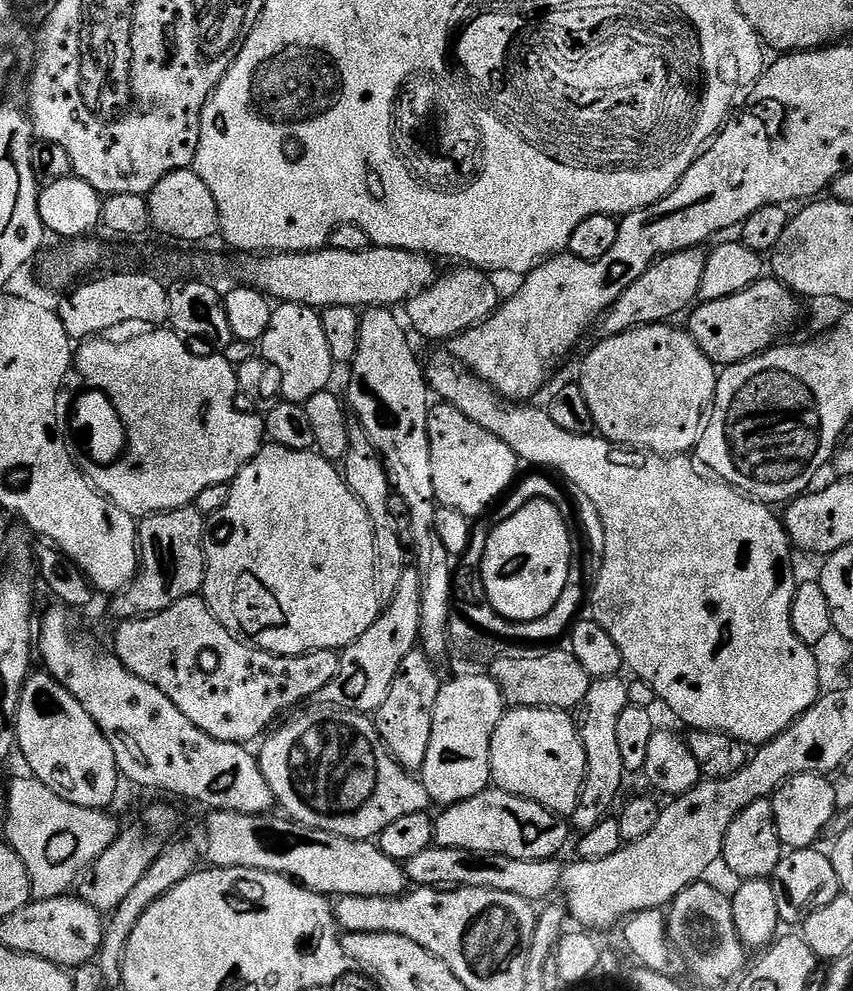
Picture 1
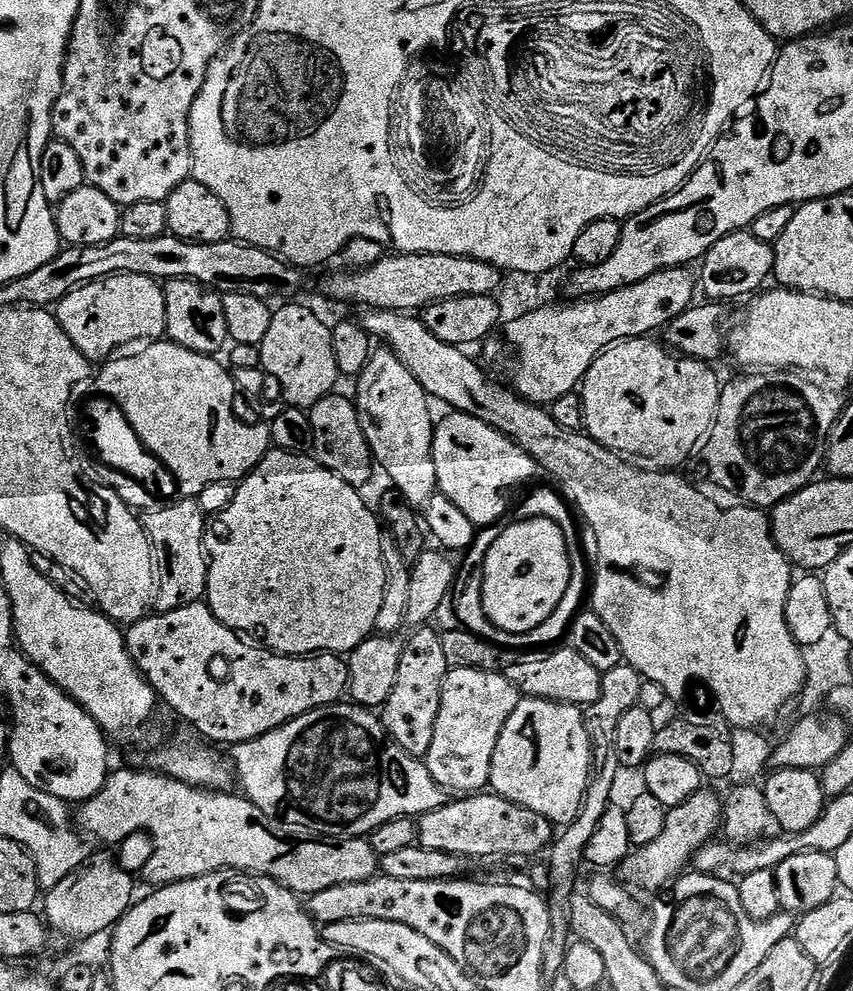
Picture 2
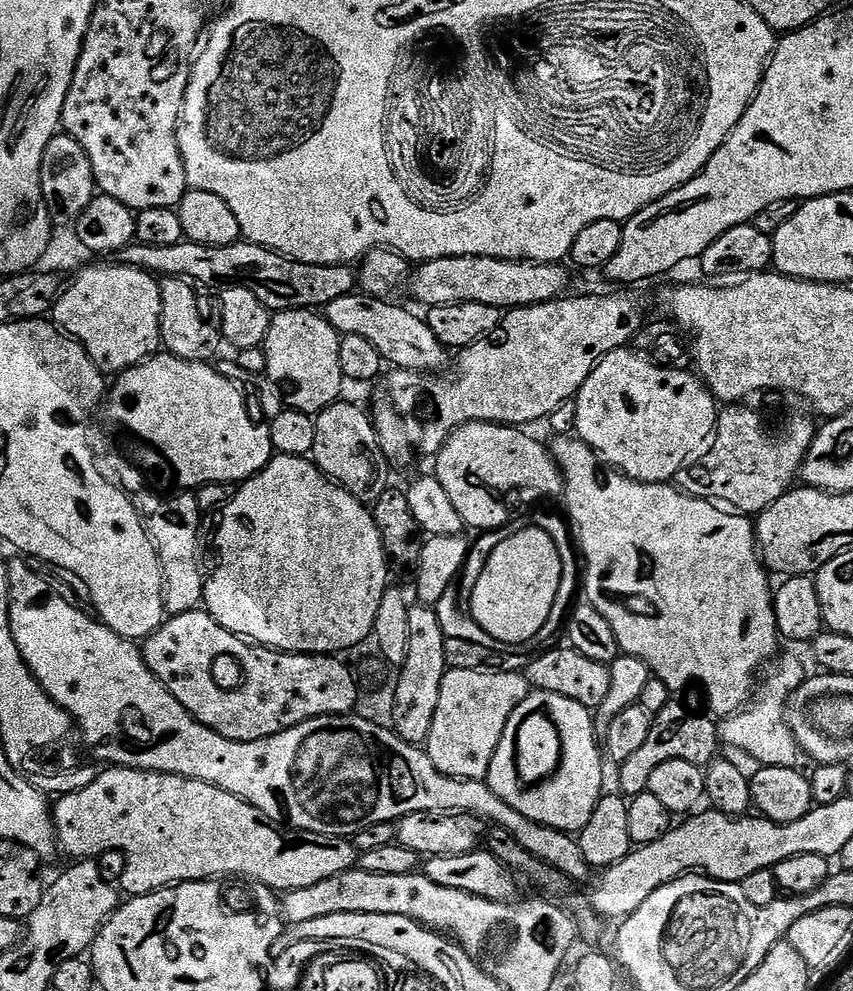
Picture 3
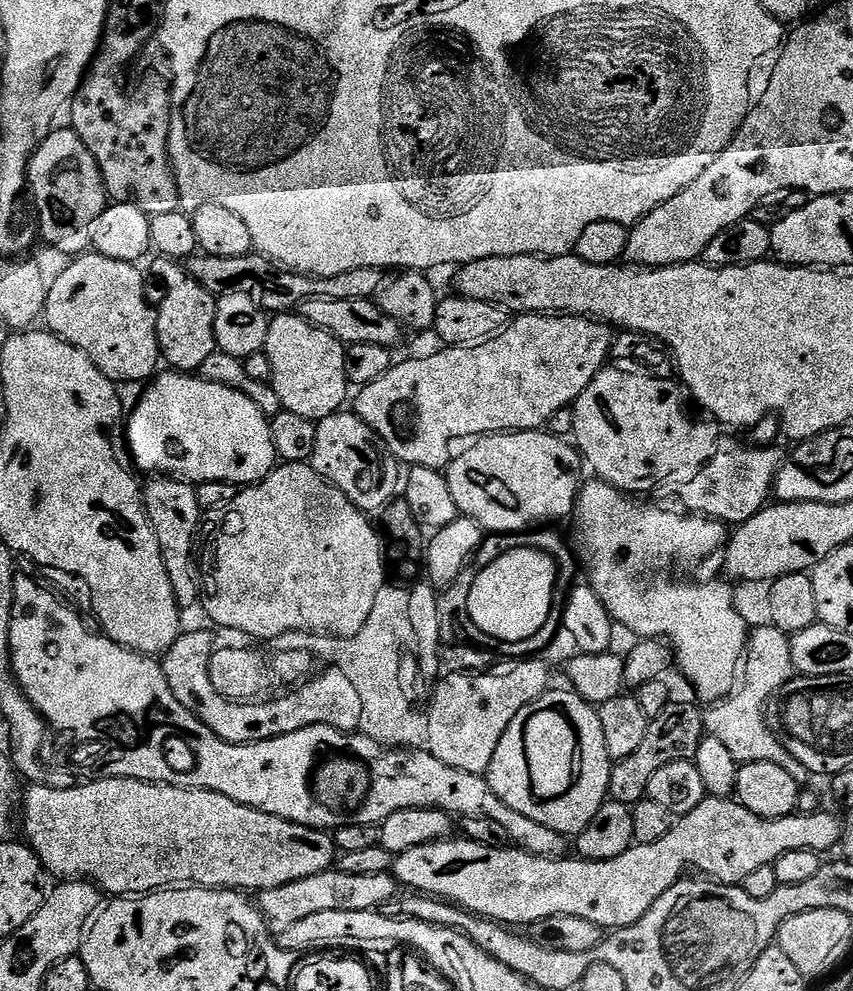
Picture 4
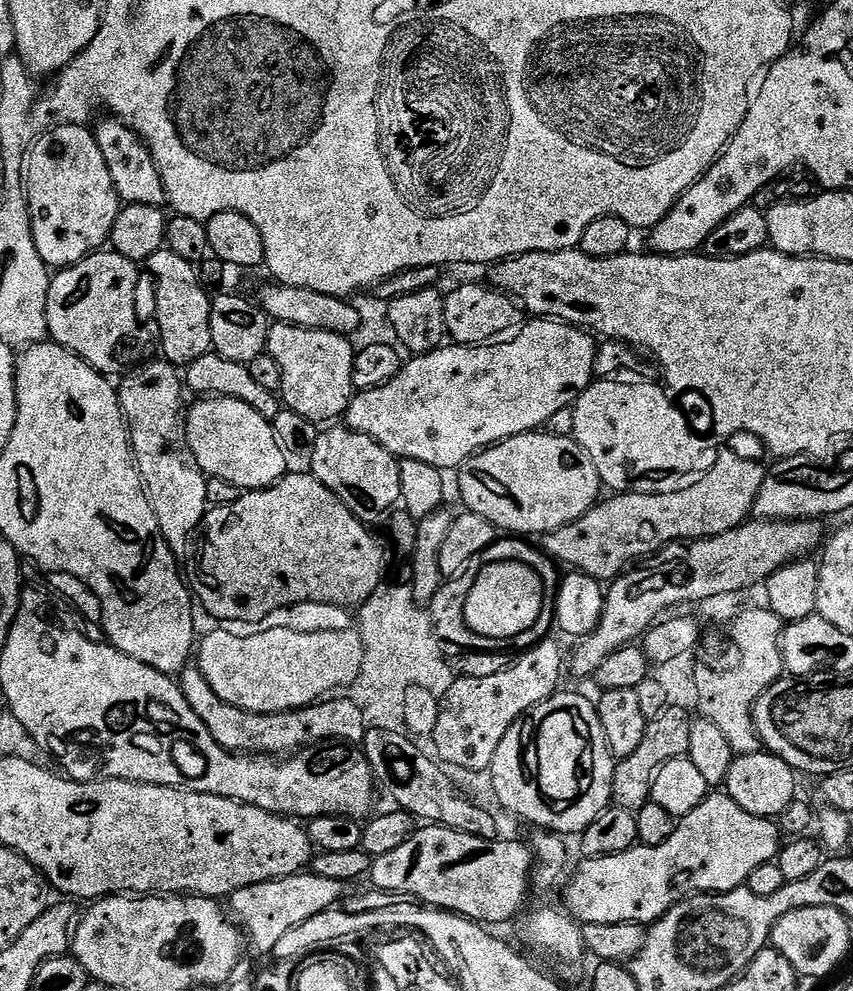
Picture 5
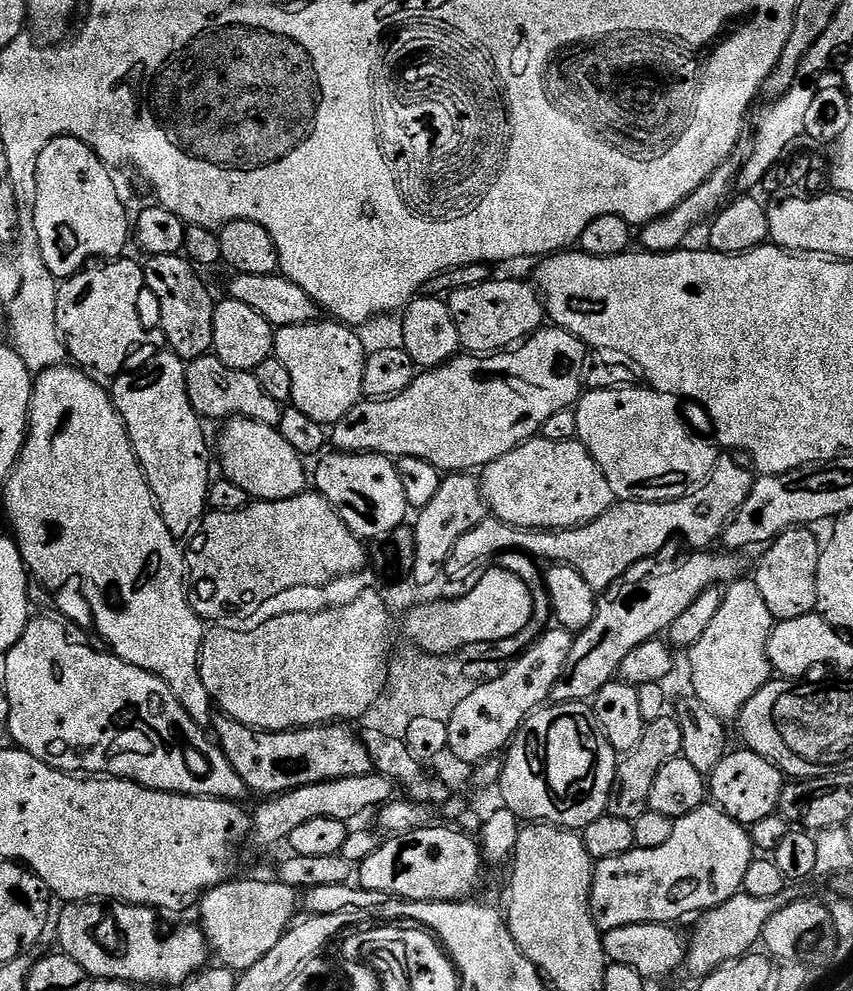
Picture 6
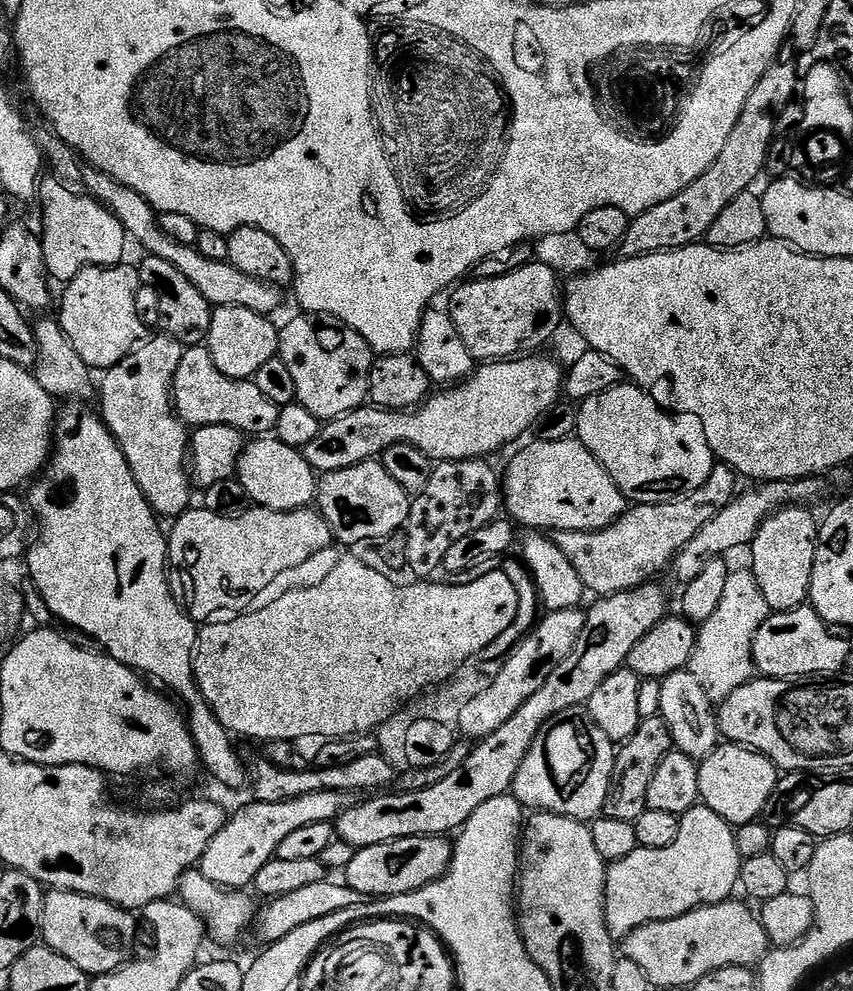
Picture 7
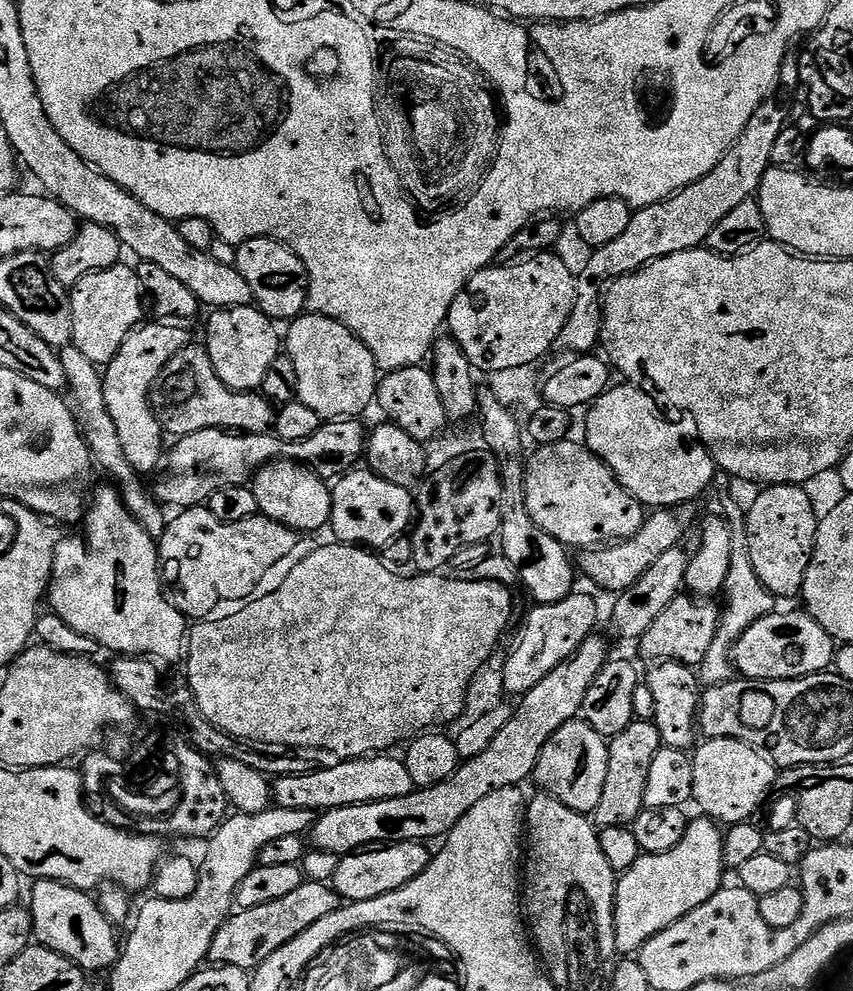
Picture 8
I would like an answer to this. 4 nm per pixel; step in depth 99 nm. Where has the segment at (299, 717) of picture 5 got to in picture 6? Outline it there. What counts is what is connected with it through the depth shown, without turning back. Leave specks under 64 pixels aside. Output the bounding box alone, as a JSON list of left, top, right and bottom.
[210,714,374,798]

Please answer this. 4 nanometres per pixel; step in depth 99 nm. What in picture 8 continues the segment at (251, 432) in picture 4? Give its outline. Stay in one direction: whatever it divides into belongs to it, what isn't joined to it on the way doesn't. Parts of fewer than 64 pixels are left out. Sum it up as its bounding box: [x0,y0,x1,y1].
[250,460,332,534]

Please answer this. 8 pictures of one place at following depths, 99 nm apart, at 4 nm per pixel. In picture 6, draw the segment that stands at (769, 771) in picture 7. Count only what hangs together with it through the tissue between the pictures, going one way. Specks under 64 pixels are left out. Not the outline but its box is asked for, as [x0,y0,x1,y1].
[710,750,786,826]

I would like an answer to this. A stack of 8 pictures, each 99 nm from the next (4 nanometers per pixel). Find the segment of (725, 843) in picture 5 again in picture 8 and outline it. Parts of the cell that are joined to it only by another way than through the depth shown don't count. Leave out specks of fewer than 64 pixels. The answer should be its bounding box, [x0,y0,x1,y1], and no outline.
[614,819,725,957]

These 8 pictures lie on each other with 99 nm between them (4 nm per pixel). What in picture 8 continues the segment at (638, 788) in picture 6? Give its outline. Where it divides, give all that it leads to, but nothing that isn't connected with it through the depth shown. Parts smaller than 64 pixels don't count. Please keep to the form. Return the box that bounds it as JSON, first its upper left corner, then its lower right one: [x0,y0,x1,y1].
[594,720,662,829]

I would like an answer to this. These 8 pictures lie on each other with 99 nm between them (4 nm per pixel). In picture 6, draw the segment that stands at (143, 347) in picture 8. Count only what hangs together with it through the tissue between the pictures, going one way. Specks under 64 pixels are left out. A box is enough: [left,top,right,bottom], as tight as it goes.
[110,350,214,538]

